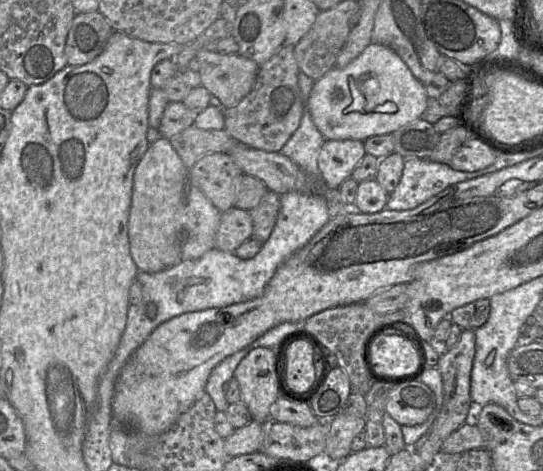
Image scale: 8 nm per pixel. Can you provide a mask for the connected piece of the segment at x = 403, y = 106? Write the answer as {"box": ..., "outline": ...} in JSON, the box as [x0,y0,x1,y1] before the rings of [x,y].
{"box":[308,43,428,140],"outline":[[[370,43],[345,68],[333,67],[314,81],[308,104],[311,118],[326,140],[361,140],[392,134],[422,118],[428,95],[423,84],[392,49]]]}

